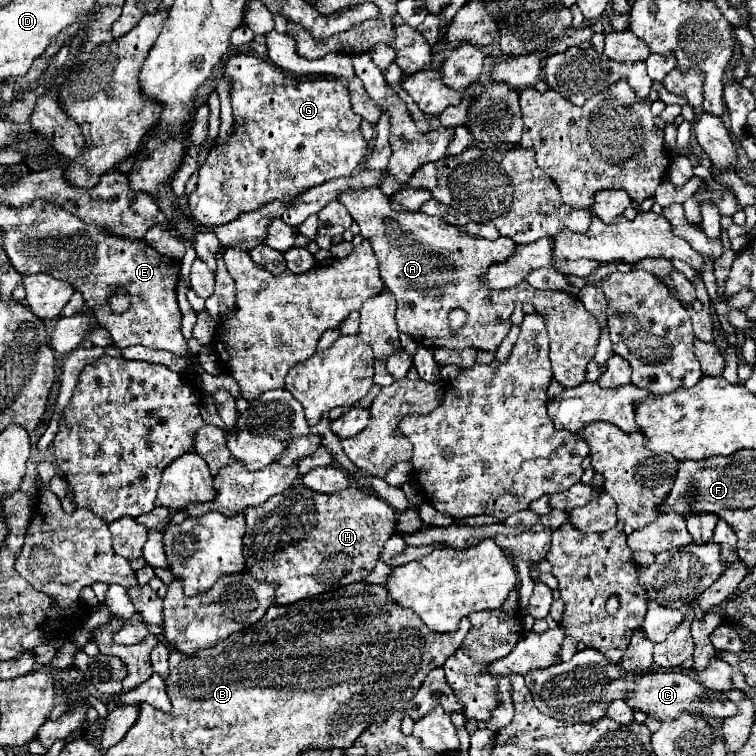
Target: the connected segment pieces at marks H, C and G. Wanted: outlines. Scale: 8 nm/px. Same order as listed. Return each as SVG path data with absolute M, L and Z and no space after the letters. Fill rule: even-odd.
M295 486L295 496L279 494L245 510L245 568L257 578L277 582L275 604L293 604L351 582L363 582L379 562L383 544L391 538L397 515L371 490L357 486L339 494L321 494Z
M679 666L659 672L657 676L653 676L653 680L641 680L641 684L637 684L637 692L633 698L625 700L631 708L639 708L645 714L653 714L659 720L671 720L677 718L681 712L689 712L689 714L697 714L703 718L727 718L737 713L736 706L731 704L731 700L715 700L715 698L705 698L705 688L693 680L689 674L685 674Z
M237 54L225 66L225 76L231 78L233 130L225 144L211 150L207 162L199 168L199 184L189 196L189 210L197 224L213 228L235 220L243 212L253 212L265 204L279 200L285 206L305 192L339 176L351 176L367 154L367 142L359 132L361 118L351 110L349 90L337 78L305 78L279 72L275 64L253 56Z

